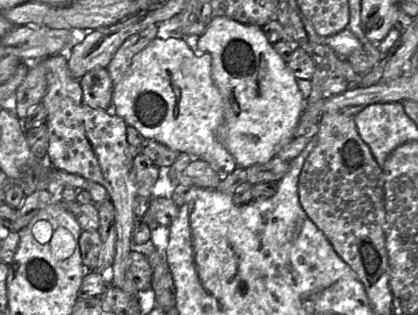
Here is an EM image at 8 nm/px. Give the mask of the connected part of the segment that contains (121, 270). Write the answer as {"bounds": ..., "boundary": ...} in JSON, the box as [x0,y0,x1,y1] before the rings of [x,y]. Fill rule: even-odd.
{"bounds":[23,54,138,297],"boundary":[[[61,54],[51,55],[45,59],[26,59],[23,62],[30,70],[35,65],[34,62],[40,60],[45,60],[48,83],[42,102],[47,109],[45,122],[48,128],[49,161],[59,170],[78,174],[89,181],[101,184],[108,192],[115,208],[117,233],[114,262],[110,269],[110,284],[137,297],[138,290],[128,270],[135,221],[133,206],[138,193],[132,170],[135,150],[127,140],[128,125],[112,111],[94,109],[84,102],[80,80],[72,76],[67,60]]]}

